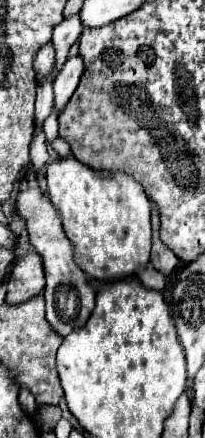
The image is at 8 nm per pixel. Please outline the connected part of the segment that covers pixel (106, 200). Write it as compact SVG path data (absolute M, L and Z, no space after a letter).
M68 155L46 167L46 179L48 195L60 209L64 233L74 247L74 261L82 265L84 273L102 281L112 281L130 277L138 267L146 267L150 263L150 199L142 185L134 181L134 177L126 173L98 173L74 159L74 155Z

